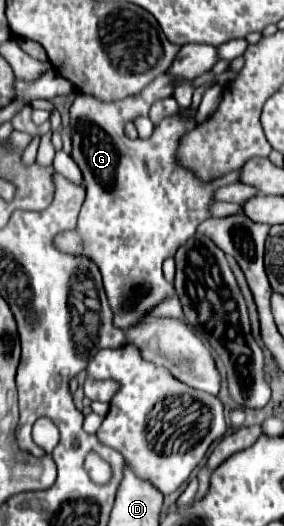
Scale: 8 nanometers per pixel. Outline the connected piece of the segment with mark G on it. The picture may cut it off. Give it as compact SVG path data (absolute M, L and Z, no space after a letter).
M170 73L158 75L142 93L122 99L118 103L106 103L92 95L78 93L70 107L70 129L72 129L72 159L80 167L84 183L86 183L86 201L82 205L78 227L74 231L60 233L56 237L56 245L66 253L86 253L100 267L104 289L108 295L108 303L114 313L114 327L122 327L124 331L146 317L156 305L164 299L176 295L174 285L168 283L162 275L162 261L172 257L180 245L184 245L198 229L198 225L210 217L210 207L214 205L214 191L240 181L240 171L230 171L212 181L202 181L194 169L182 165L178 161L178 145L182 137L194 129L196 121L192 117L184 117L174 113L162 123L154 127L152 137L130 141L124 135L124 125L132 121L136 115L148 115L150 105L160 97L174 95L176 77Z

